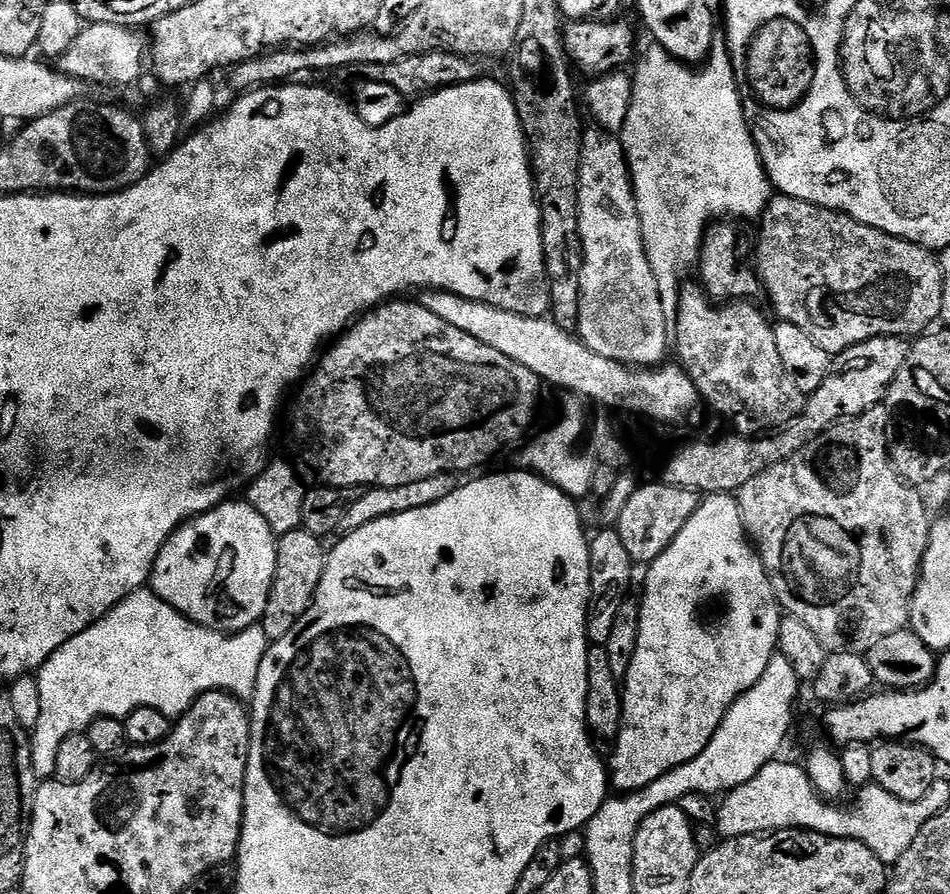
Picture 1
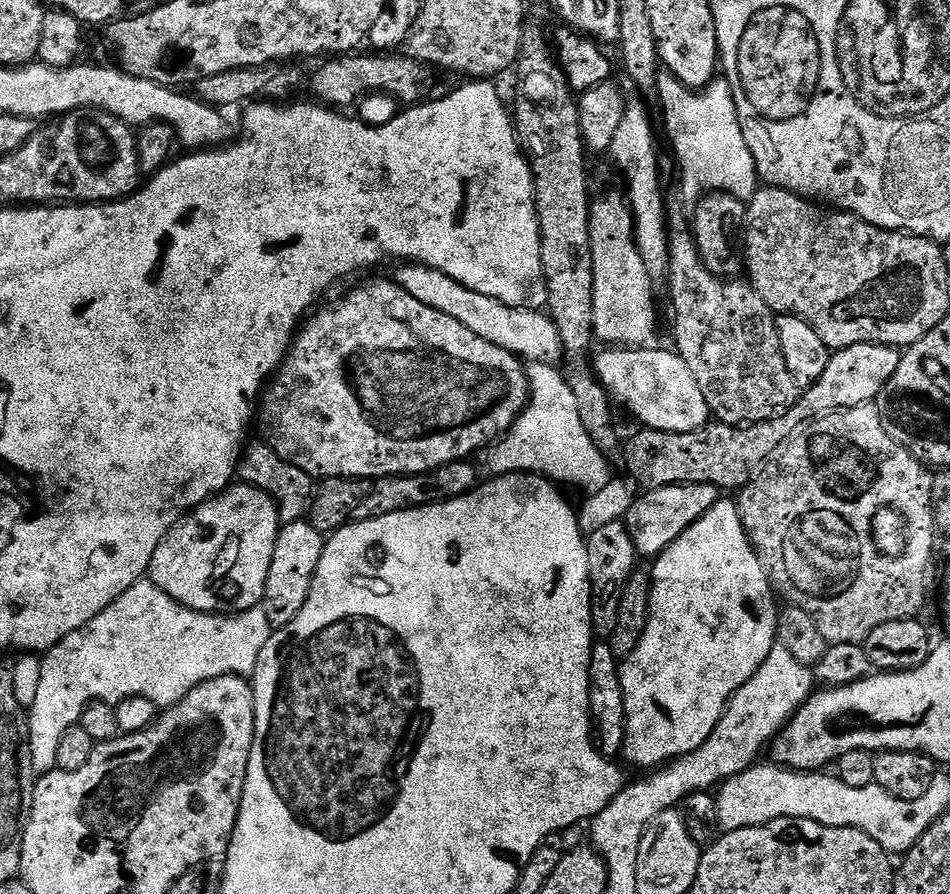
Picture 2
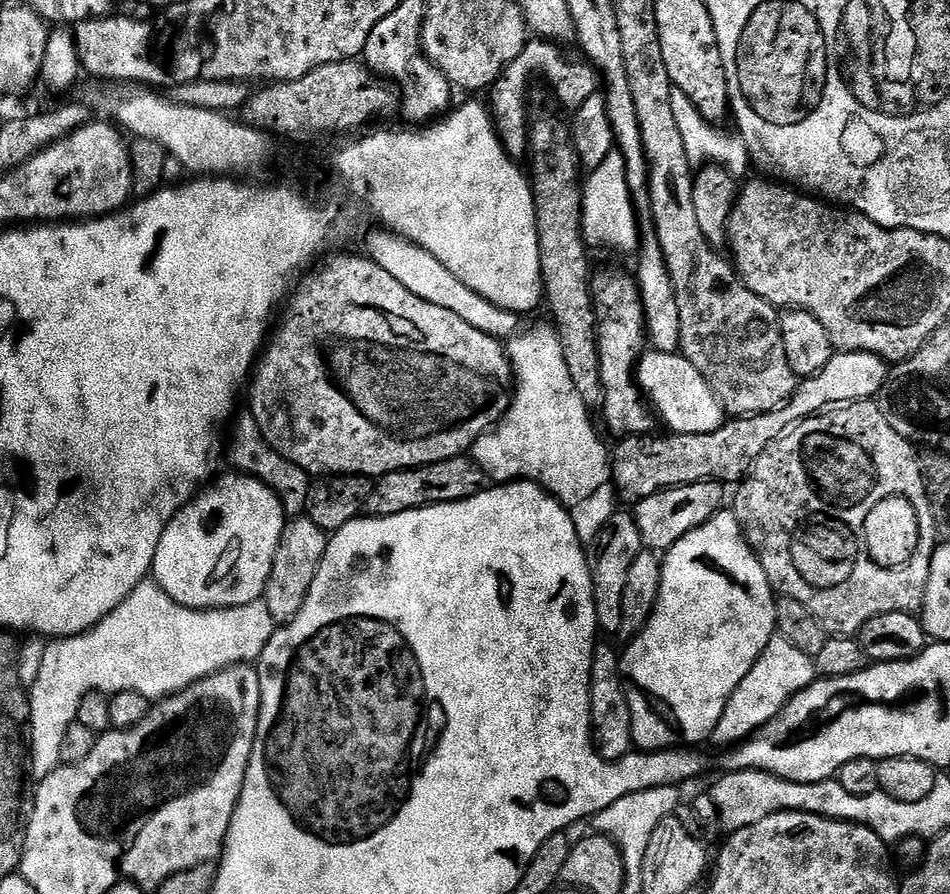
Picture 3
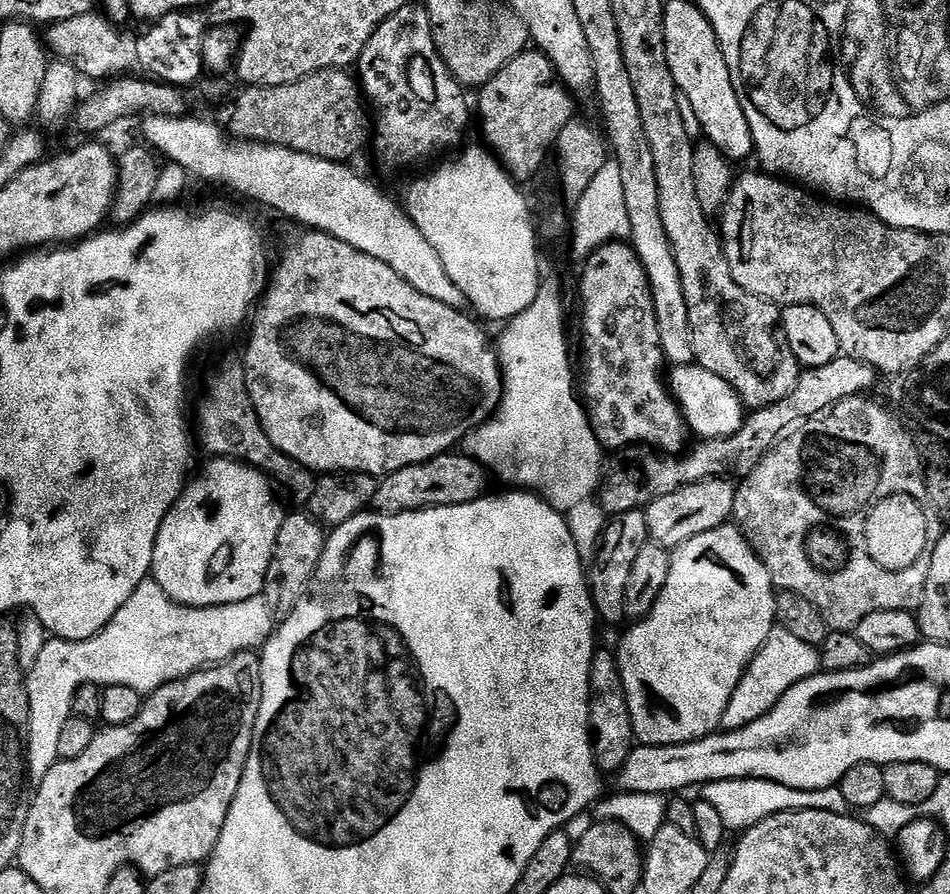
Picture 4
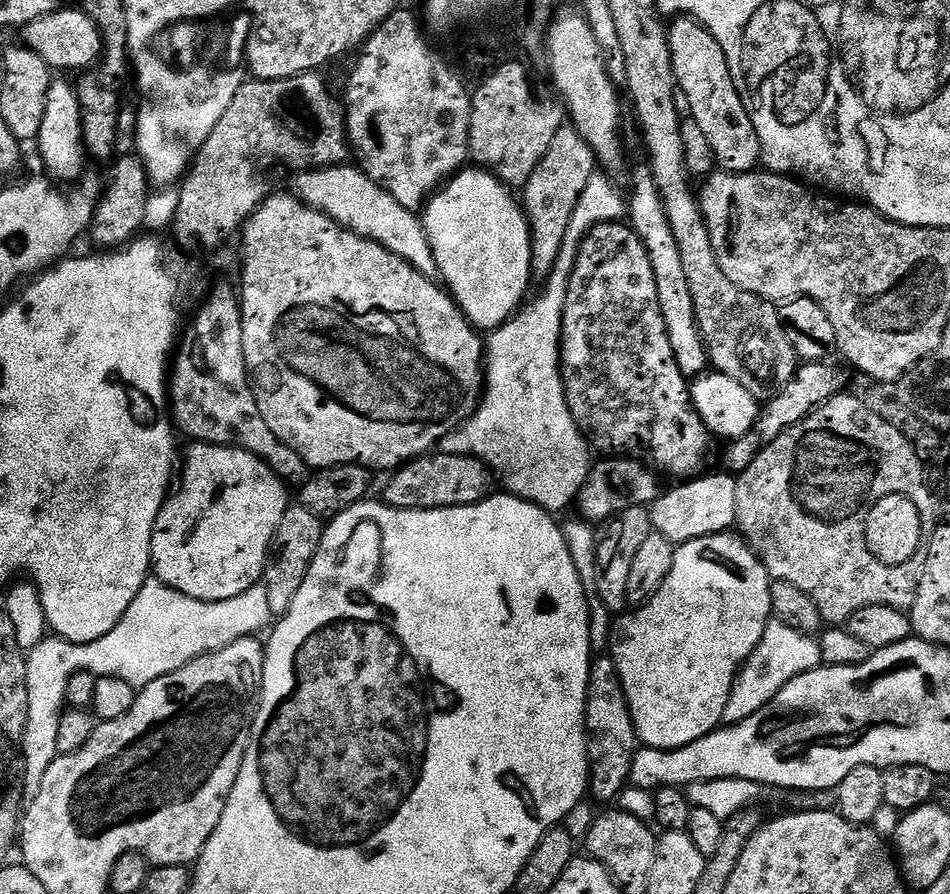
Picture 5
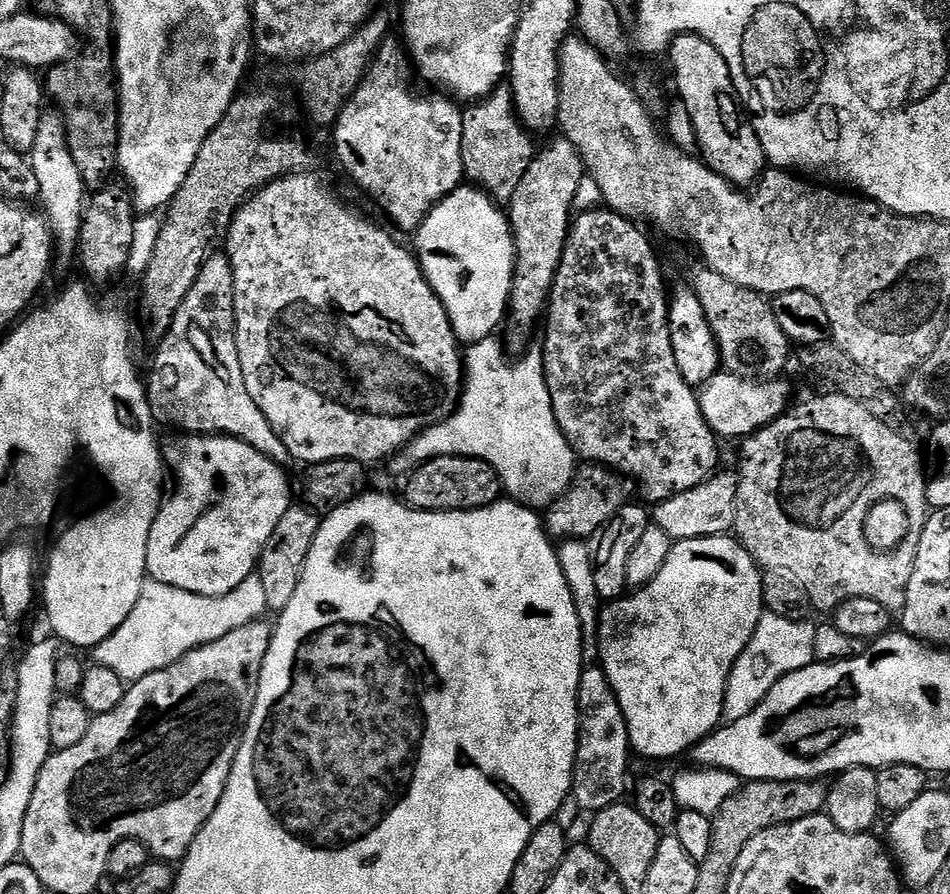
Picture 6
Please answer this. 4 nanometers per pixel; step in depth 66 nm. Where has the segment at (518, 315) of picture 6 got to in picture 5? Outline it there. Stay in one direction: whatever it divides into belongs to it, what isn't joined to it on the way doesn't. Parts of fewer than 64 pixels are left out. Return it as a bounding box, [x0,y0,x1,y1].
[522,126,598,278]

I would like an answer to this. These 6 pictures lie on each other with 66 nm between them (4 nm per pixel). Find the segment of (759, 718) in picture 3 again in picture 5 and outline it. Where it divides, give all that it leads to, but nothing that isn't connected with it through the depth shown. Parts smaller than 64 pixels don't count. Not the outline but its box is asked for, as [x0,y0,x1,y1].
[724,619,821,724]

